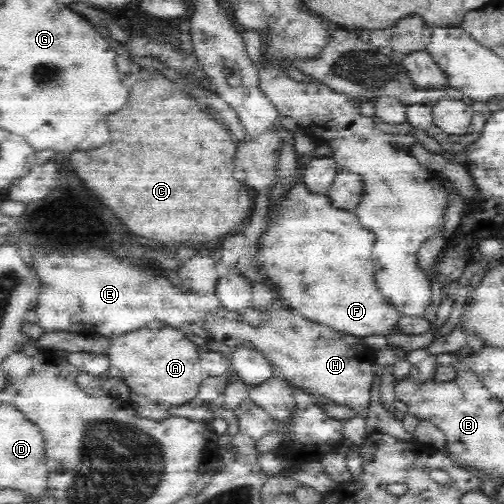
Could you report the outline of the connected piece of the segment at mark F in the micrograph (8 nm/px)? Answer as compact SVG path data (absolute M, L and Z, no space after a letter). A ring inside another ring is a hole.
M304 183L295 184L287 190L275 210L271 212L274 218L268 222L268 230L259 240L258 258L255 258L256 268L264 270L262 273L267 277L267 283L274 289L273 309L281 307L292 309L305 319L359 338L373 334L385 336L389 346L402 350L406 356L418 348L425 349L435 339L437 330L449 318L454 302L454 291L442 292L436 320L427 333L419 335L402 333L396 328L401 318L400 313L394 312L392 306L386 306L386 302L378 298L378 288L374 286L374 260L370 258L370 250L374 248L374 234L366 234L366 230L362 230L358 218L354 218L352 212L354 211L334 208L326 194L310 192Z

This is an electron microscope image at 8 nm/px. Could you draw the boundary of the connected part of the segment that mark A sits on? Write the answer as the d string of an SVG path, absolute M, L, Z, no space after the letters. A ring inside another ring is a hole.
M158 321L107 340L106 348L112 372L126 380L130 392L169 407L196 398L203 381L202 352L185 331Z

